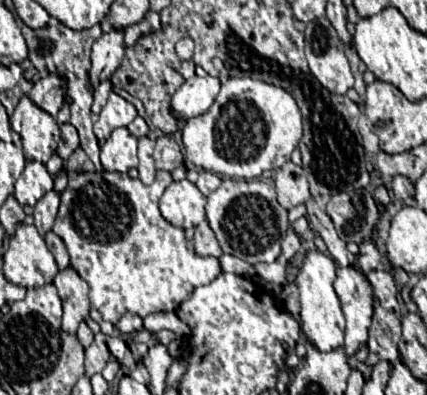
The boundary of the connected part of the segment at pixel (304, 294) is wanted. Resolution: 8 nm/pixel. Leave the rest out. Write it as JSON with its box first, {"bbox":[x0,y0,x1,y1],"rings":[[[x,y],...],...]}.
{"bbox":[296,250,344,352],"rings":[[[314,250],[306,254],[304,264],[298,270],[296,284],[300,290],[300,326],[306,338],[312,342],[314,348],[320,352],[332,352],[336,348],[344,346],[344,314],[338,302],[338,296],[334,292],[334,278],[336,278],[336,264],[330,256]]]}

